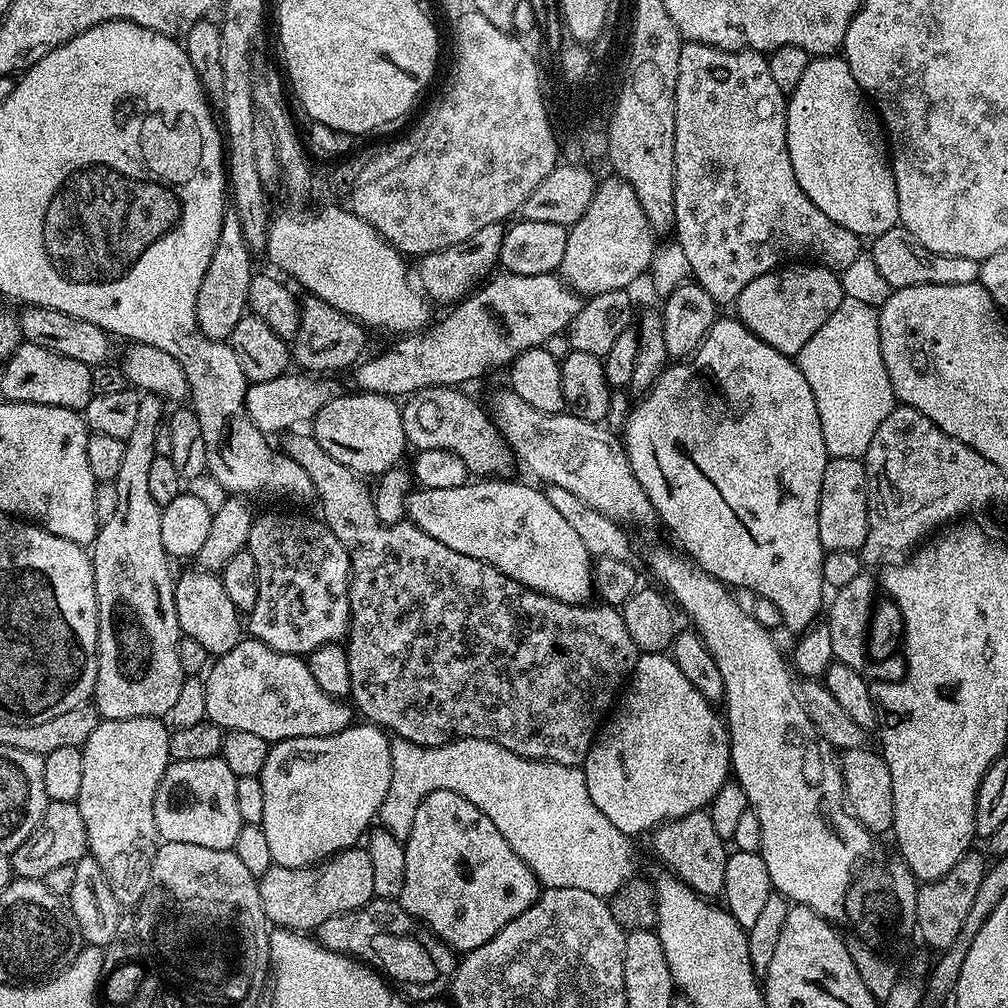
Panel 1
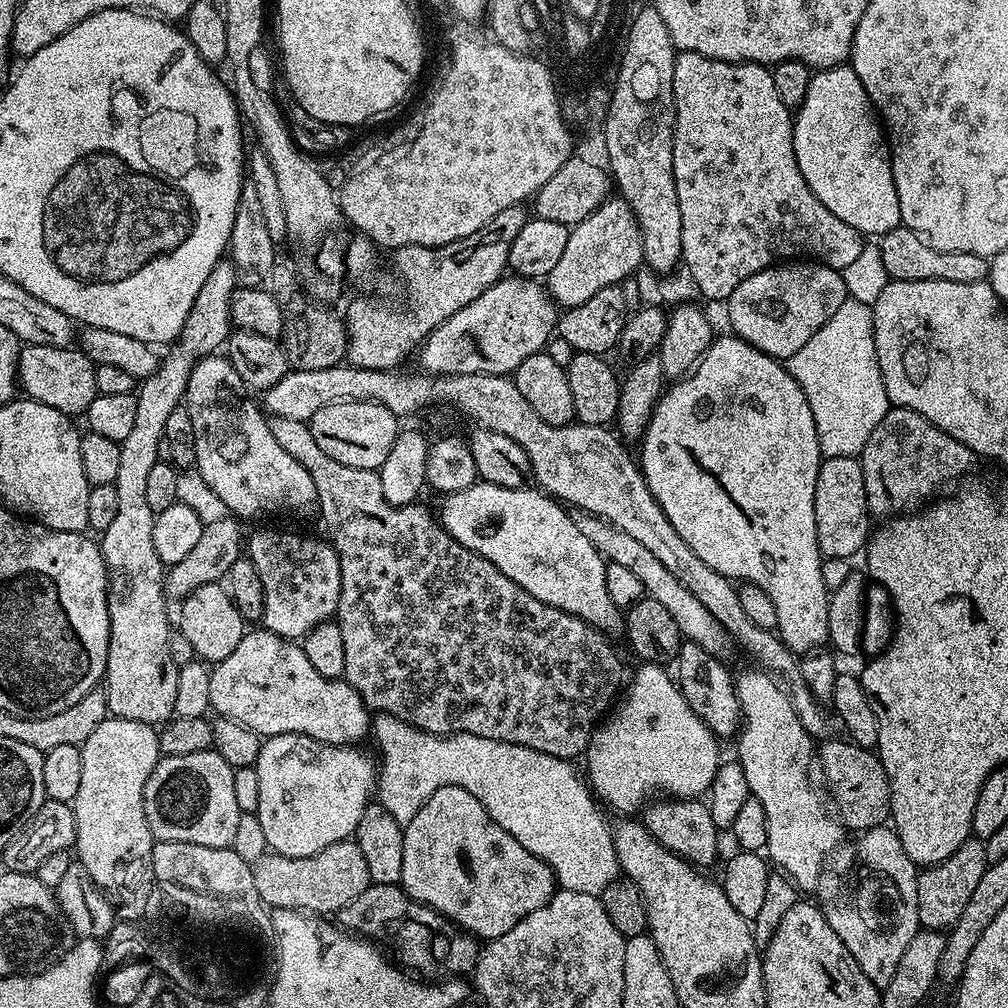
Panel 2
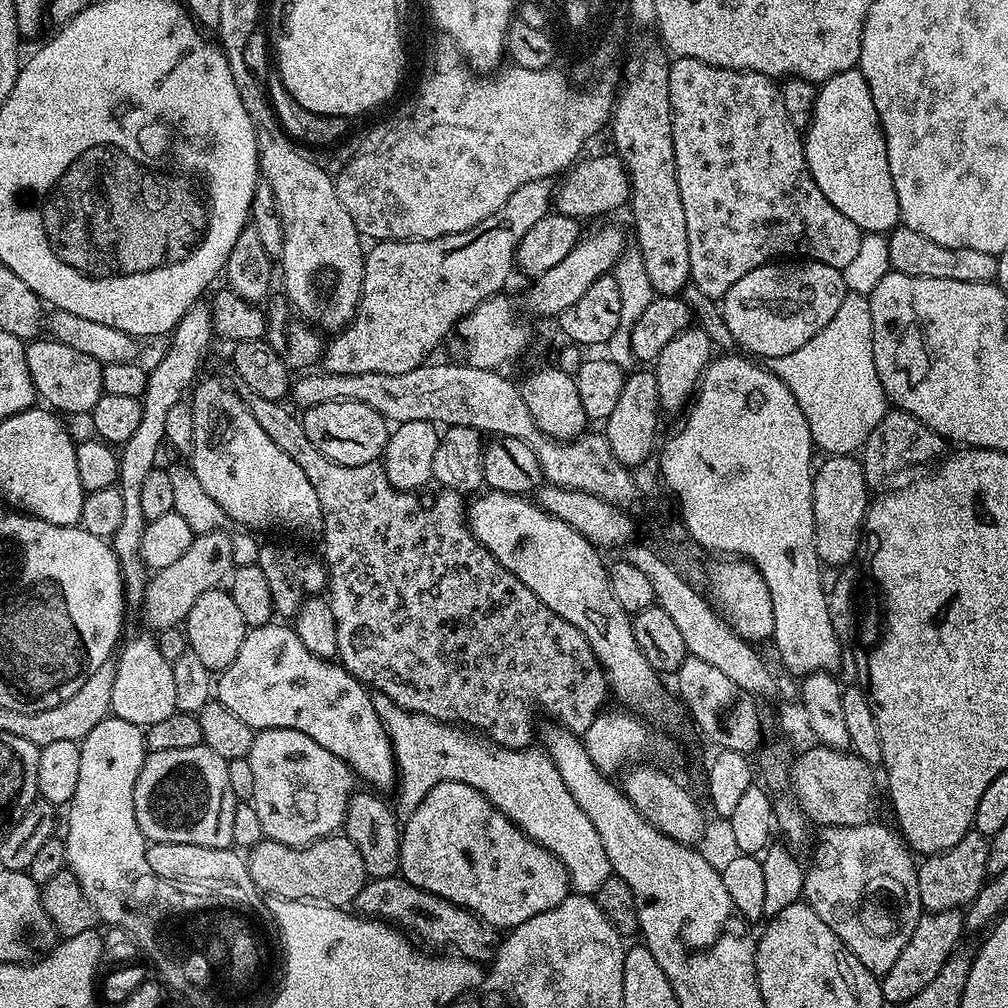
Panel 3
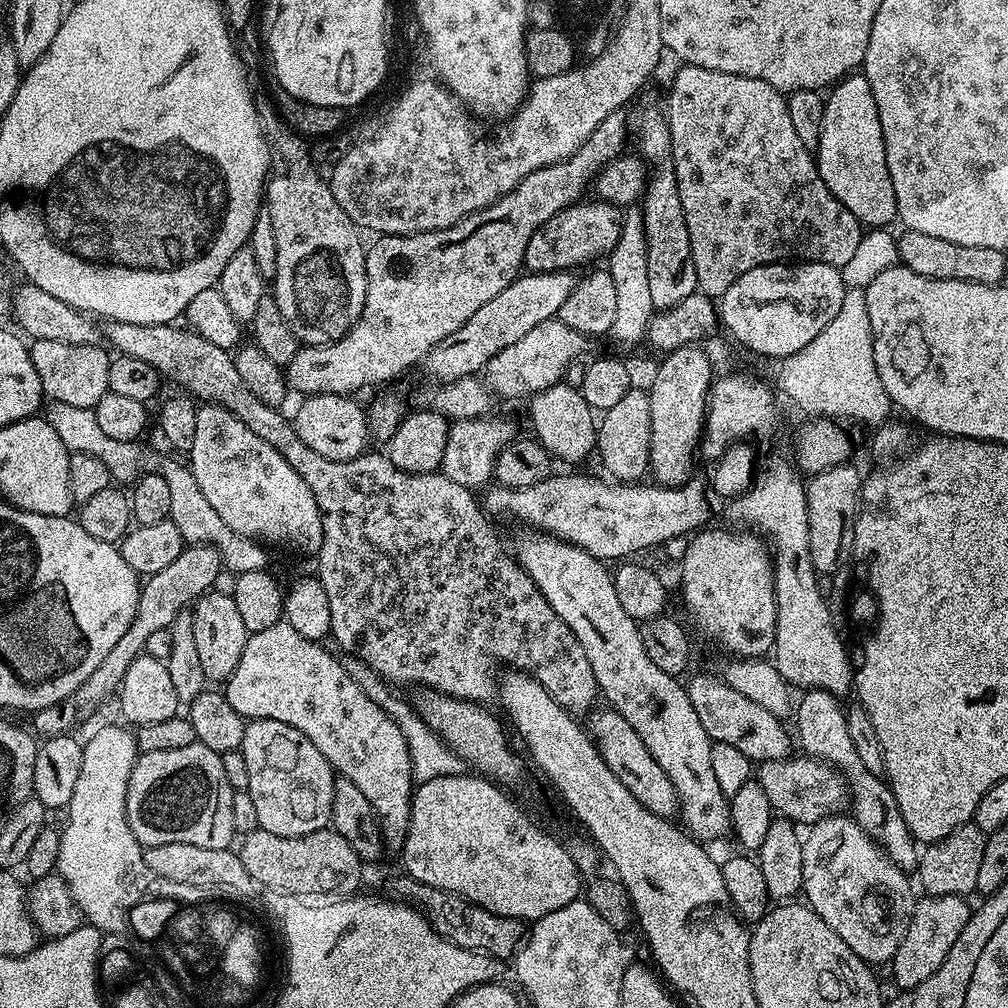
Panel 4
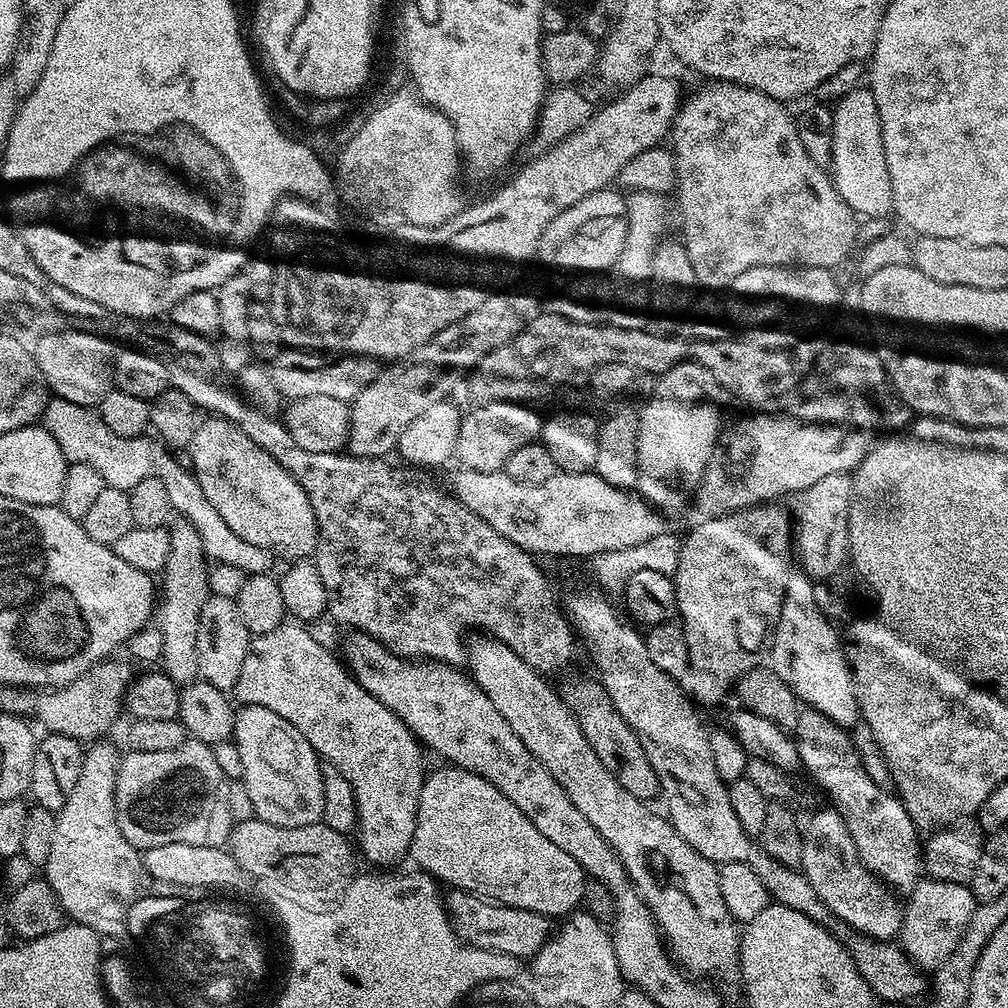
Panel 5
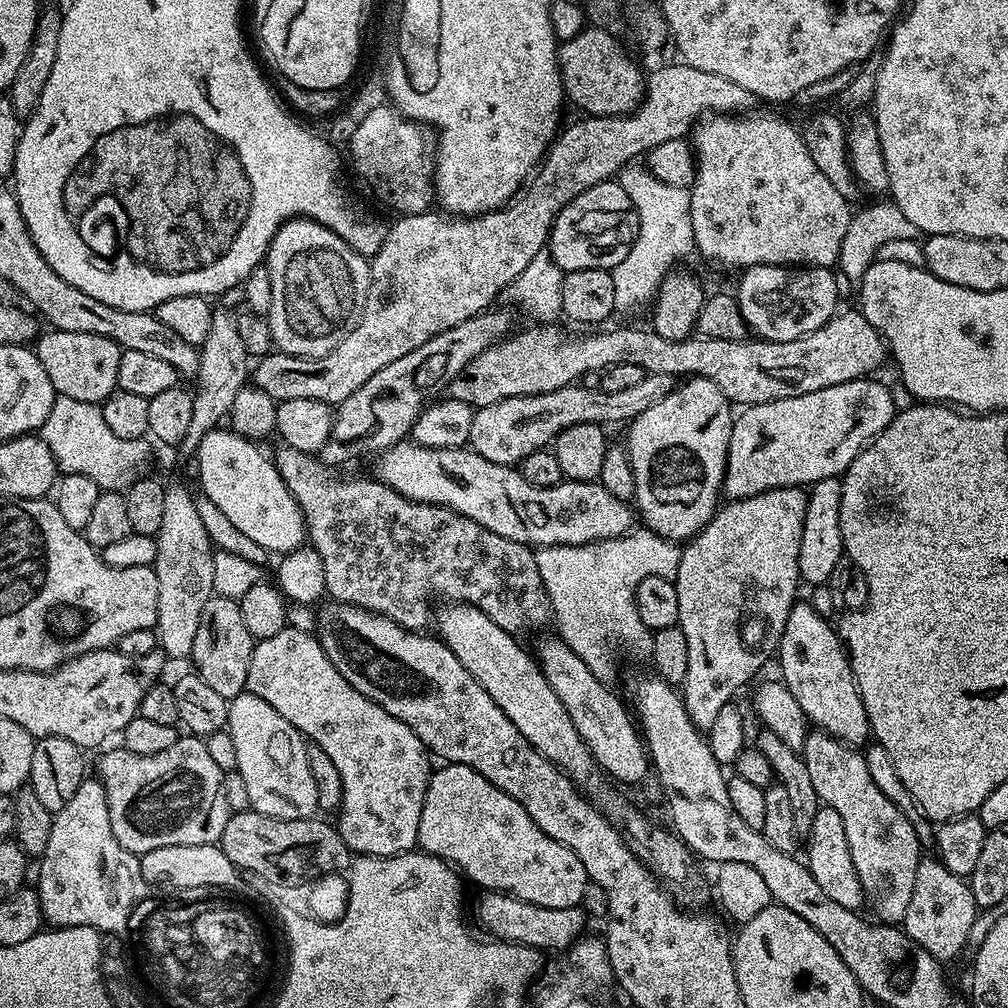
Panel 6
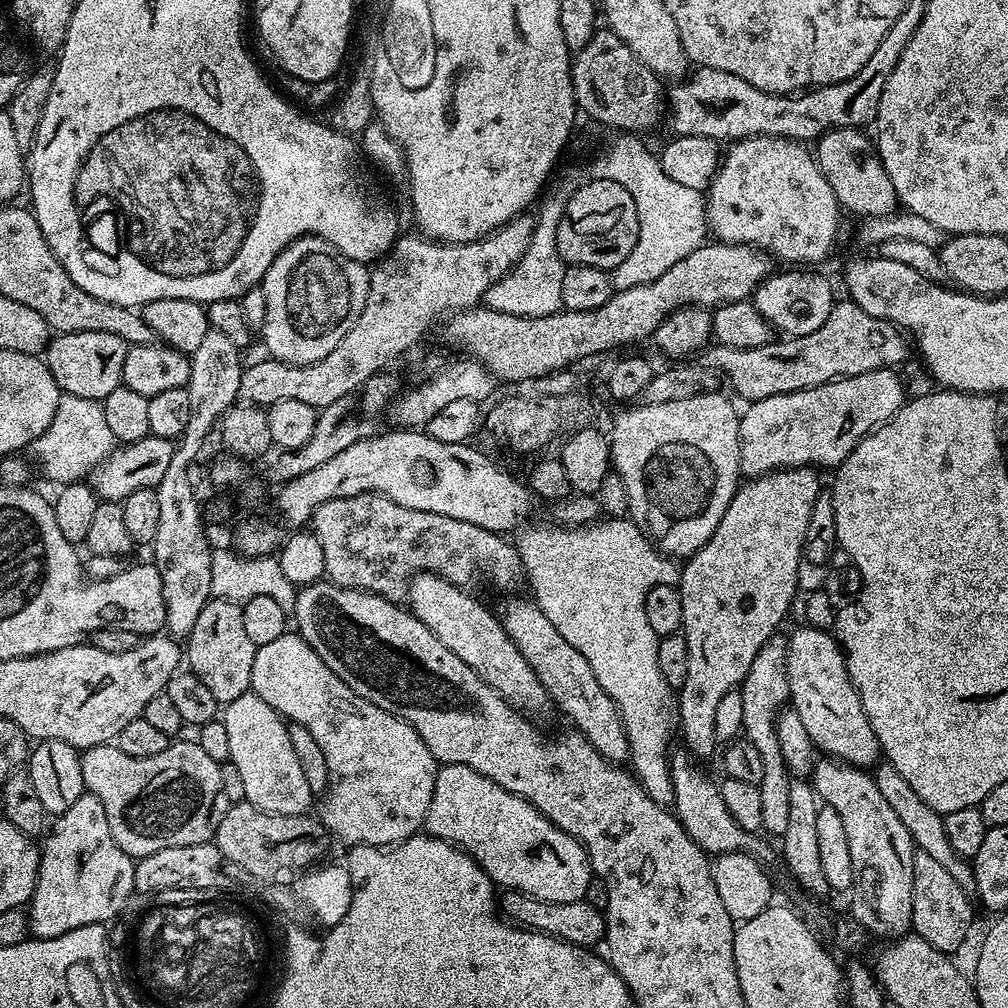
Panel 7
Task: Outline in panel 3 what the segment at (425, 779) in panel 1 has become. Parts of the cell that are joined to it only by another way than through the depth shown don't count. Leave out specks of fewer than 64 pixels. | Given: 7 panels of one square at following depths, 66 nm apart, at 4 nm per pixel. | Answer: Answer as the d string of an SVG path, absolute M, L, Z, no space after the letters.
M372 692L372 701L392 743L392 753L396 759L394 808L401 817L414 814L414 810L418 810L418 802L422 802L422 798L426 798L426 794L430 794L430 790L434 790L438 782L466 782L466 786L474 786L474 790L482 793L499 812L513 820L535 844L553 852L562 862L562 866L566 866L568 883L579 895L592 896L602 886L602 882L606 882L606 878L613 875L610 858L606 858L606 849L602 847L602 838L598 838L598 830L594 830L594 822L586 818L582 806L578 806L574 794L570 794L570 790L566 788L558 766L554 766L543 747L529 746L523 750L493 747L483 739L475 740L472 737L475 735L463 727L453 726L442 720L431 720L429 716L410 710L402 710L402 706L390 702L390 698L386 698L386 694L381 692Z

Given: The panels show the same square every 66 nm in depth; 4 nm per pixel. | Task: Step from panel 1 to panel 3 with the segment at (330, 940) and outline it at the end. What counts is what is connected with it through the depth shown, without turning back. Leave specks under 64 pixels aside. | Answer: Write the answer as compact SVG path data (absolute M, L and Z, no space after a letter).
M399 874L365 882L360 893L356 895L354 908L361 916L382 920L403 930L409 937L432 950L447 950L463 956L466 960L477 962L491 961L496 955L497 929L477 918L470 910L459 908L446 898L414 886Z

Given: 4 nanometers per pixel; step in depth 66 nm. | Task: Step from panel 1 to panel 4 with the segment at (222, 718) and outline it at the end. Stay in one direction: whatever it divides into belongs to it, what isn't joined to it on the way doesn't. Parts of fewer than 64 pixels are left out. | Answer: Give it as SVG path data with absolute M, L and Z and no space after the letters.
M281 622L269 626L267 630L258 630L245 639L242 658L236 660L234 674L230 674L222 691L224 697L238 710L245 721L270 718L278 722L286 722L294 726L332 764L339 775L350 778L362 795L370 801L370 806L376 812L376 819L380 822L380 835L384 837L384 846L389 853L399 853L404 846L404 839L408 833L410 810L412 809L412 793L414 791L414 777L410 766L410 750L406 750L406 738L402 738L402 730L392 721L383 710L346 674L343 663L335 660L324 649L323 643L302 638L294 626Z

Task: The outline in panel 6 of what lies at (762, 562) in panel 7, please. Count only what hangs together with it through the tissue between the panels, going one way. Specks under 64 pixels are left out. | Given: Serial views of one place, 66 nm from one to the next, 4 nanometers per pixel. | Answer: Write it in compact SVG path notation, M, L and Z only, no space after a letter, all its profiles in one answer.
M803 487L775 488L744 500L733 500L725 503L708 525L683 545L674 581L678 590L678 626L682 634L686 634L686 647L690 650L690 666L686 670L682 695L690 722L705 734L721 713L722 706L735 701L736 691L747 689L761 675L760 667L771 656L773 659L780 647L786 618L790 618L790 610L798 600L796 587L802 584L798 546L802 542L807 505L808 492Z

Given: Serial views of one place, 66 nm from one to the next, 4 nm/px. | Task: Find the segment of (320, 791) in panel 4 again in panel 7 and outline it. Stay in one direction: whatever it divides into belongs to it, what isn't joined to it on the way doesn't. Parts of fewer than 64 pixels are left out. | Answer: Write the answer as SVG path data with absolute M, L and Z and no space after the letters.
M246 690L242 694L242 698L234 698L233 700L227 701L222 708L222 721L227 731L227 739L230 741L230 752L228 760L234 766L238 766L238 774L242 777L242 790L244 791L244 800L247 803L258 806L264 812L273 812L274 814L282 814L283 816L303 816L309 811L308 808L313 807L314 794L310 790L310 782L306 782L306 774L302 774L302 766L298 762L298 754L294 754L294 745L290 742L290 734L288 733L288 724L286 723L283 716L272 708L266 702L262 702L262 698L258 698L256 693L251 690Z

